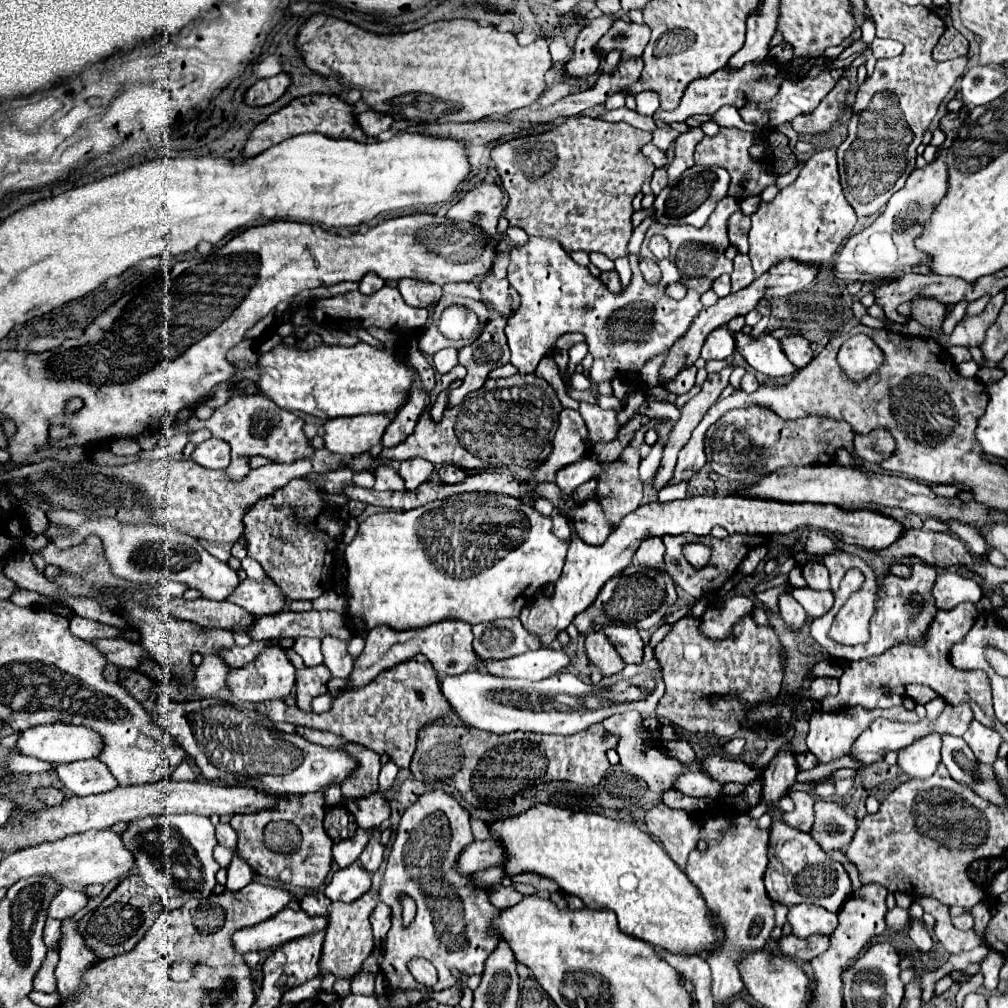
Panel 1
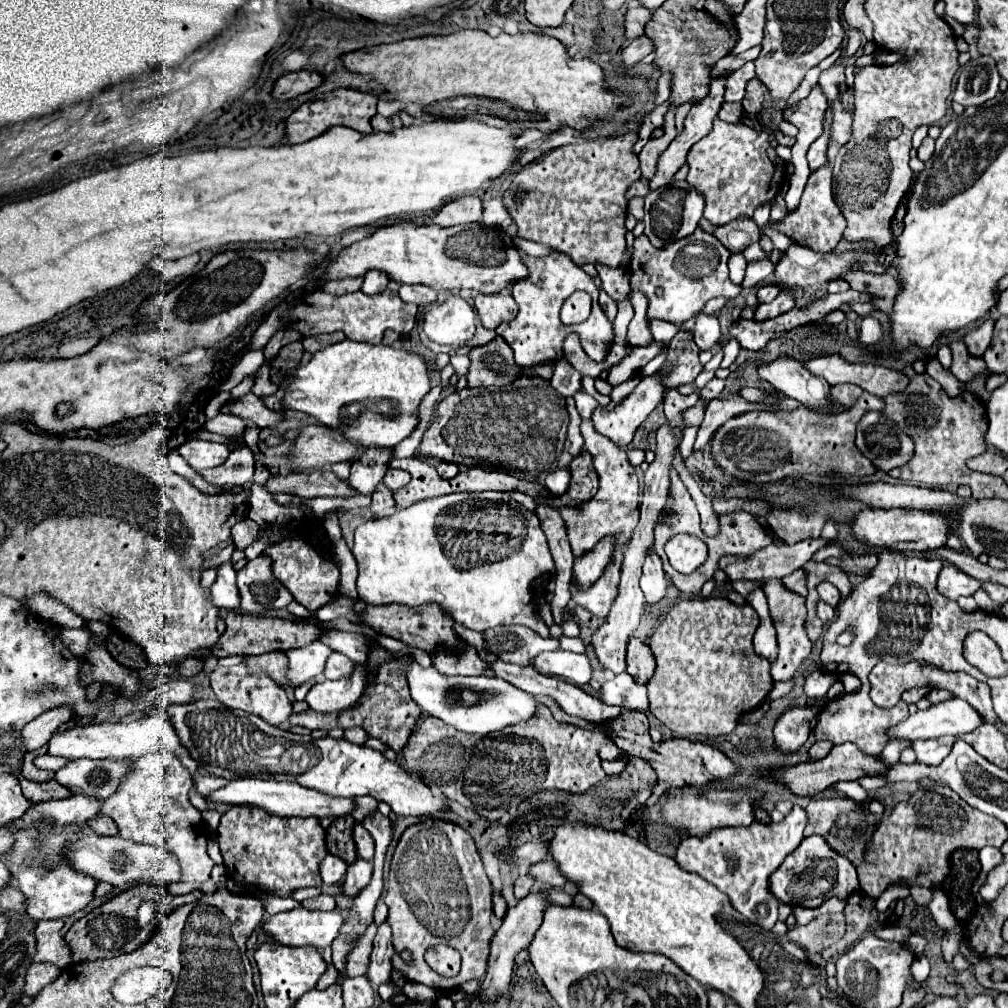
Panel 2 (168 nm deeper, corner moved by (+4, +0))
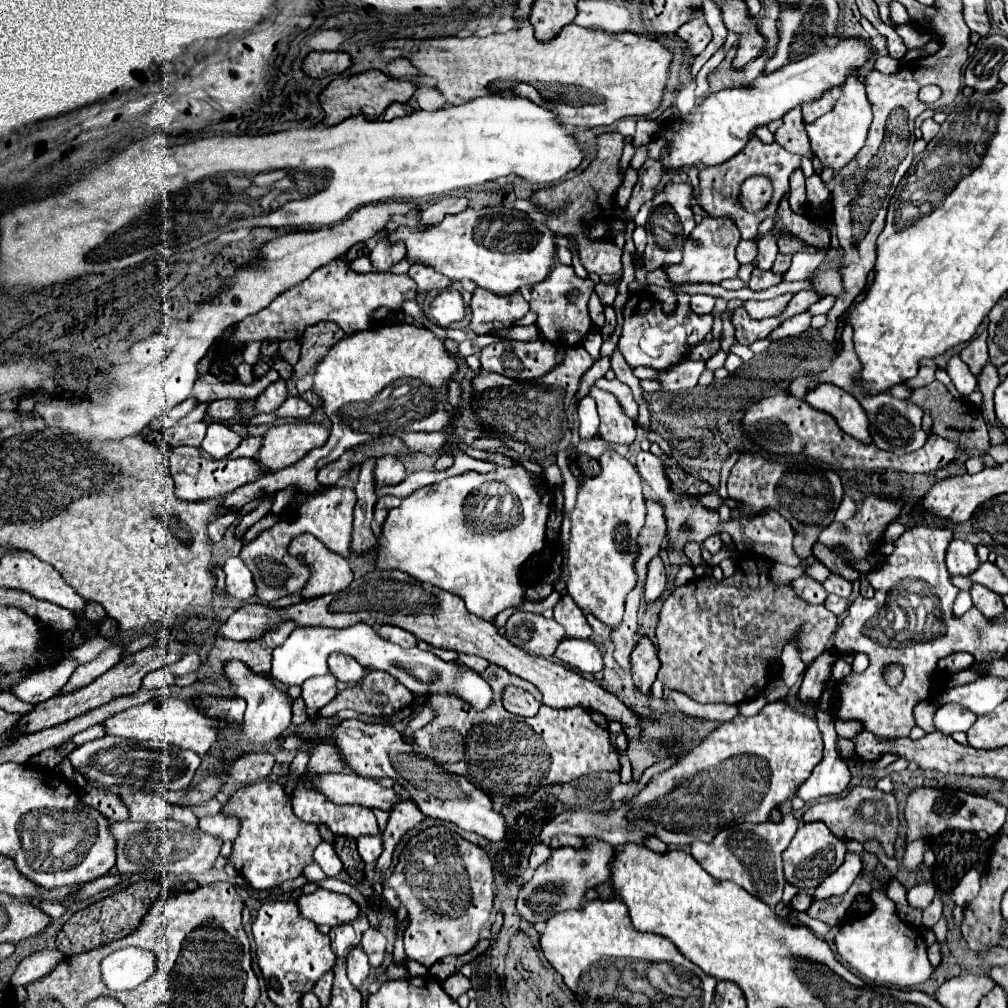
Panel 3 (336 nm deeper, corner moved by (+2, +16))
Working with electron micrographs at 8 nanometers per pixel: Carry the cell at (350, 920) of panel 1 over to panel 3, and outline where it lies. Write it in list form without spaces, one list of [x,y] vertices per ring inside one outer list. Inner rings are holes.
[[[369,928],[369,930],[365,932],[365,936],[363,936],[363,942],[361,942],[361,944],[363,944],[365,954],[369,956],[369,964],[371,964],[373,968],[381,966],[383,956],[385,956],[385,946],[387,946],[385,936],[383,936],[379,930]]]

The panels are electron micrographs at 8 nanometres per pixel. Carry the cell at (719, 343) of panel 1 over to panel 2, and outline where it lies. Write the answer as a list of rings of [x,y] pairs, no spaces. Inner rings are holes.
[[[701,314],[697,318],[693,332],[695,332],[693,342],[697,344],[699,350],[713,350],[721,342],[721,328],[719,328],[719,320],[715,316]]]

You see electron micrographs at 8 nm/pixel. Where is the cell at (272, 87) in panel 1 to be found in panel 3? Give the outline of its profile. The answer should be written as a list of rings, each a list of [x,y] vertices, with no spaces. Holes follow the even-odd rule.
[[[311,52],[305,60],[305,74],[323,78],[329,74],[341,74],[351,68],[351,56],[347,52]]]

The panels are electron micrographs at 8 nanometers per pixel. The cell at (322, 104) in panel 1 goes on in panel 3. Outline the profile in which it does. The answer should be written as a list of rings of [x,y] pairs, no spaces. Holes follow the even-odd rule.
[[[369,70],[369,72],[363,72],[363,74],[349,76],[349,78],[337,78],[319,96],[321,108],[325,110],[323,124],[333,126],[333,124],[339,124],[347,118],[359,116],[359,114],[365,116],[367,120],[379,120],[389,104],[393,104],[393,102],[407,104],[411,100],[411,96],[415,94],[415,90],[417,90],[417,86],[413,82],[391,78],[381,70]]]

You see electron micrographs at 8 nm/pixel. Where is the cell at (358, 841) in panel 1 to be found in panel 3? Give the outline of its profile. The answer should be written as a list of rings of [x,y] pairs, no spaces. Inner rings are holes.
[[[321,842],[317,848],[315,848],[315,862],[321,866],[321,870],[327,874],[327,876],[337,876],[341,870],[343,870],[343,864],[335,852],[335,848],[327,842]]]

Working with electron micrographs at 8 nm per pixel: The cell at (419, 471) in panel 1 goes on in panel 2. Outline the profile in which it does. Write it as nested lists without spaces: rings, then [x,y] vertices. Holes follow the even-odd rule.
[[[389,468],[389,470],[387,470],[387,474],[385,474],[385,478],[383,478],[383,484],[385,484],[389,490],[397,490],[397,488],[403,488],[409,480],[411,480],[409,472]]]

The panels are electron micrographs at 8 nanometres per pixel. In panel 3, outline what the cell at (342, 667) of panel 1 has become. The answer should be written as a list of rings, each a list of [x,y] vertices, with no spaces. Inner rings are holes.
[[[341,654],[329,658],[329,670],[341,682],[359,682],[365,676],[365,670],[361,668],[361,664],[357,664],[357,660]]]

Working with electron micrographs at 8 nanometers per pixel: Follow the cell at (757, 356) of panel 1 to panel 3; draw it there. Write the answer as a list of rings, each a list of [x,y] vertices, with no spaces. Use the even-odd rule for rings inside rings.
[[[819,384],[805,396],[805,400],[809,406],[833,416],[845,434],[861,440],[863,444],[871,444],[871,436],[867,434],[867,414],[863,406],[843,388],[833,384]]]

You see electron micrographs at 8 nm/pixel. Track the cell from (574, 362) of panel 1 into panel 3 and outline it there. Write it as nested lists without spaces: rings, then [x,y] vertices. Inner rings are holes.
[[[595,386],[591,388],[589,394],[595,398],[599,418],[601,418],[599,438],[605,442],[615,442],[615,444],[633,444],[635,422],[623,414],[617,398]]]

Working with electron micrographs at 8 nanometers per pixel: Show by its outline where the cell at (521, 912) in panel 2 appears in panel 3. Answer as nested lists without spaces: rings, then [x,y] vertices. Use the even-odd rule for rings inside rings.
[[[593,842],[585,844],[579,850],[573,846],[557,848],[549,856],[545,864],[541,864],[533,878],[523,886],[519,898],[517,898],[517,910],[521,910],[521,918],[525,918],[531,924],[545,924],[547,918],[551,918],[557,912],[565,910],[581,910],[583,908],[583,896],[589,888],[595,888],[603,882],[611,882],[611,860],[615,856],[617,848],[607,842]]]

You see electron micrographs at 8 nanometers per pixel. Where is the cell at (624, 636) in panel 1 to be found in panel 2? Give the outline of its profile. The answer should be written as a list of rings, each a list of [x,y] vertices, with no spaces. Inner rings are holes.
[[[629,638],[627,644],[627,672],[637,682],[649,682],[655,670],[655,658],[649,646],[637,638]]]

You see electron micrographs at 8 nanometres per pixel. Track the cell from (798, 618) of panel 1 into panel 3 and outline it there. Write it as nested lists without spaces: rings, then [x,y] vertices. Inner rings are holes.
[[[801,576],[801,578],[793,580],[791,584],[793,584],[797,596],[803,598],[805,602],[809,602],[809,604],[823,604],[825,598],[827,598],[827,592],[825,592],[823,584],[819,584],[811,576]]]

